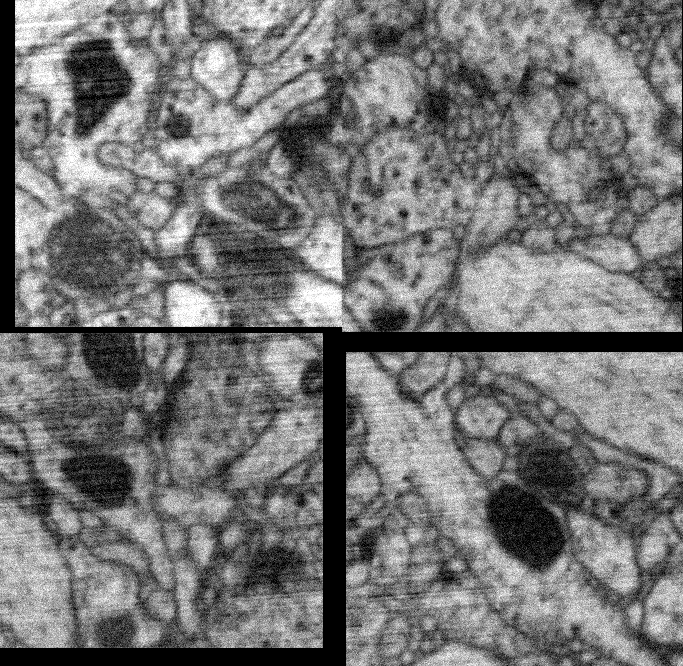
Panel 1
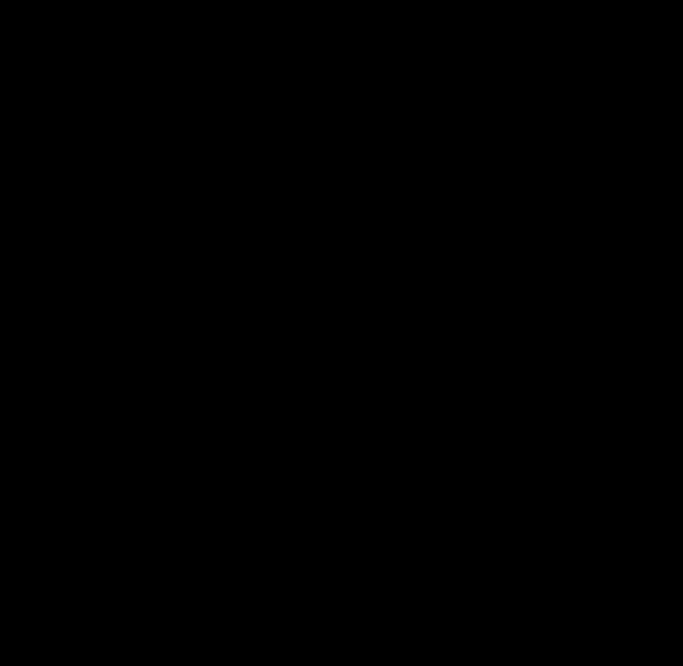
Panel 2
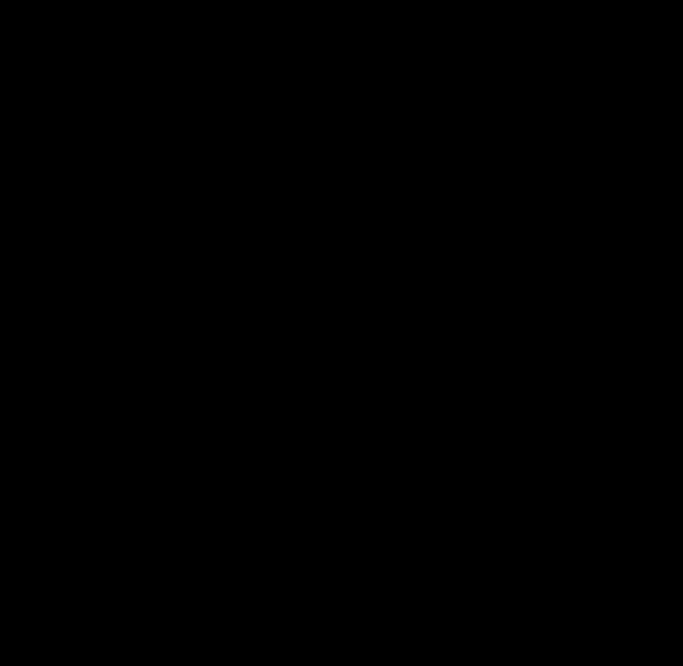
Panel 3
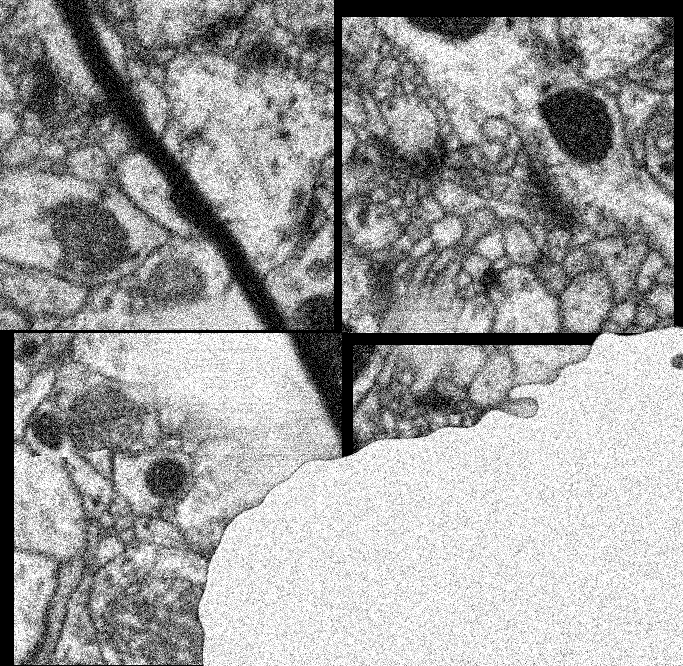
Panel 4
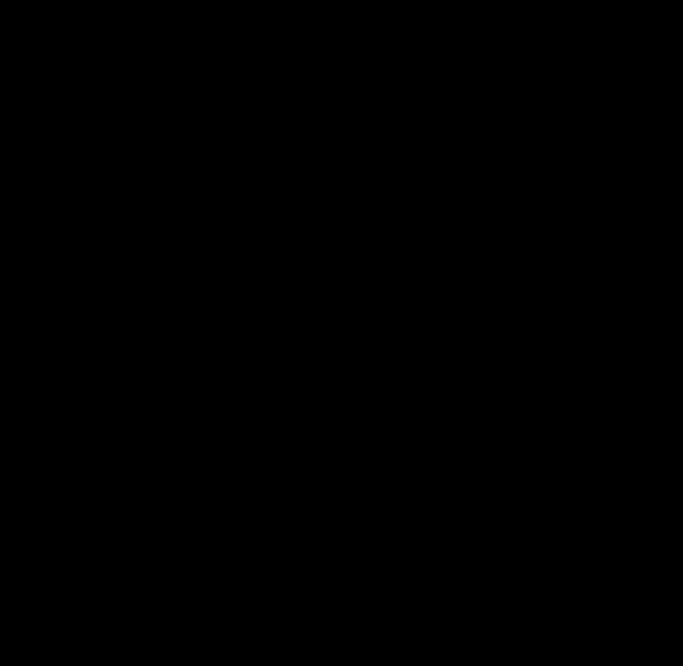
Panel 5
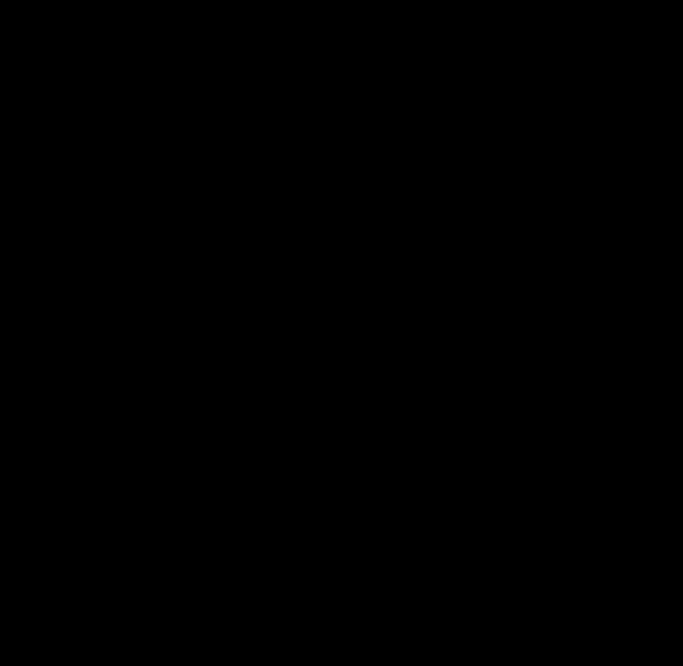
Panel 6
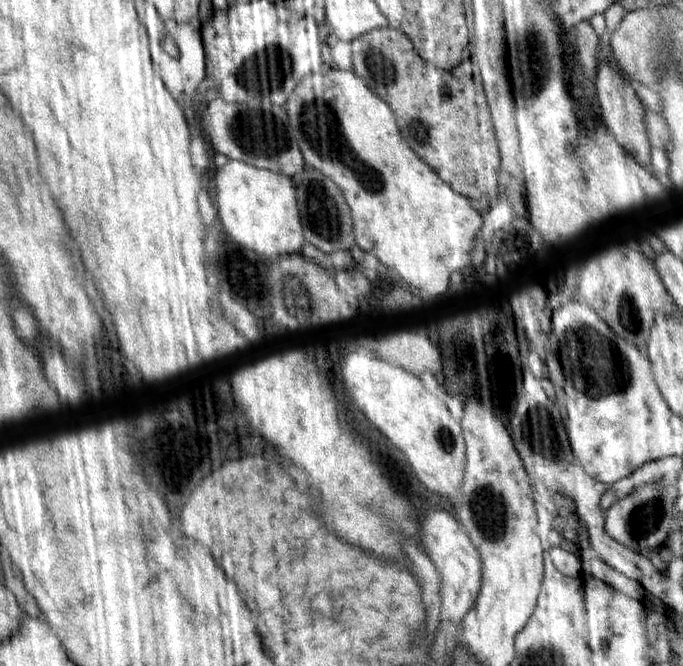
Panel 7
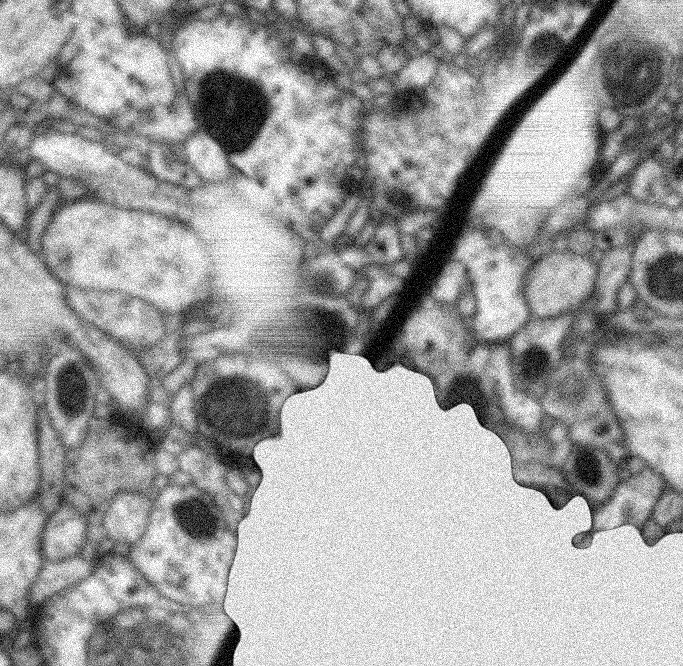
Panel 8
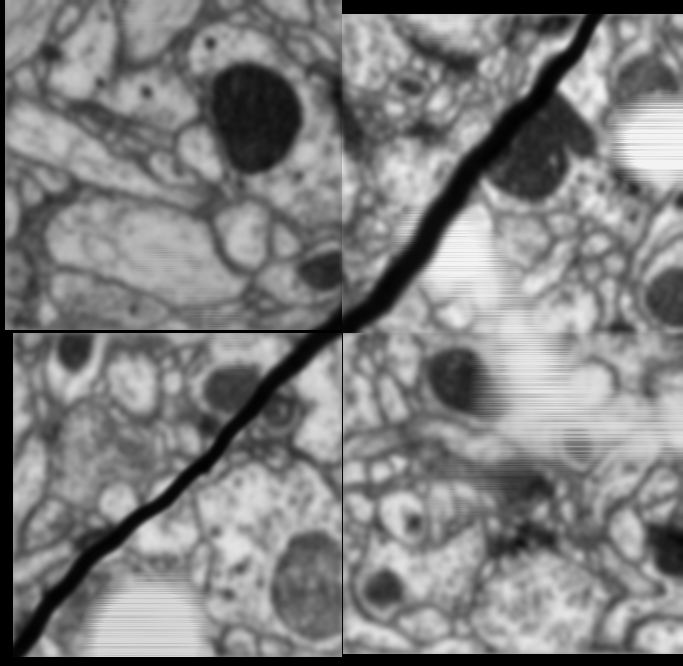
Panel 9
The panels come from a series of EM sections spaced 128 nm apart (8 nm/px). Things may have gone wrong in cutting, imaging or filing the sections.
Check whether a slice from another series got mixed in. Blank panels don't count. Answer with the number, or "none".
7

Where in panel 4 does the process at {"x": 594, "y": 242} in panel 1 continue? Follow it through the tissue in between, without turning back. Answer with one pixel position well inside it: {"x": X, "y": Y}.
{"x": 526, "y": 310}

